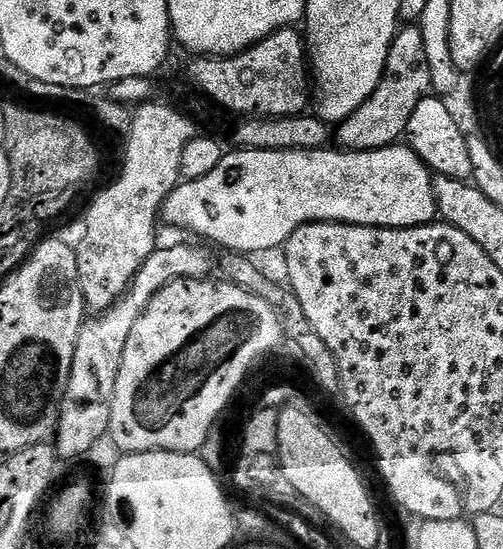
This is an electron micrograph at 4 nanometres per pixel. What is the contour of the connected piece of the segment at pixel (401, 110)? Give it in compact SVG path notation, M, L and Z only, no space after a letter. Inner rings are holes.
M417 26L398 27L387 54L385 77L379 82L375 94L371 94L371 98L367 98L367 102L363 102L363 106L336 129L336 147L346 152L394 147L404 137L407 122L411 122L411 114L415 114L415 106L430 95L431 89L431 69L423 46L423 34Z

